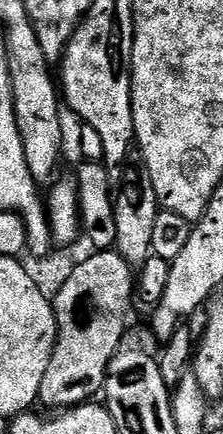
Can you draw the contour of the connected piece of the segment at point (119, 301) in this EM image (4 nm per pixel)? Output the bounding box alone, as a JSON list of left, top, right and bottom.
[38,249,138,409]

